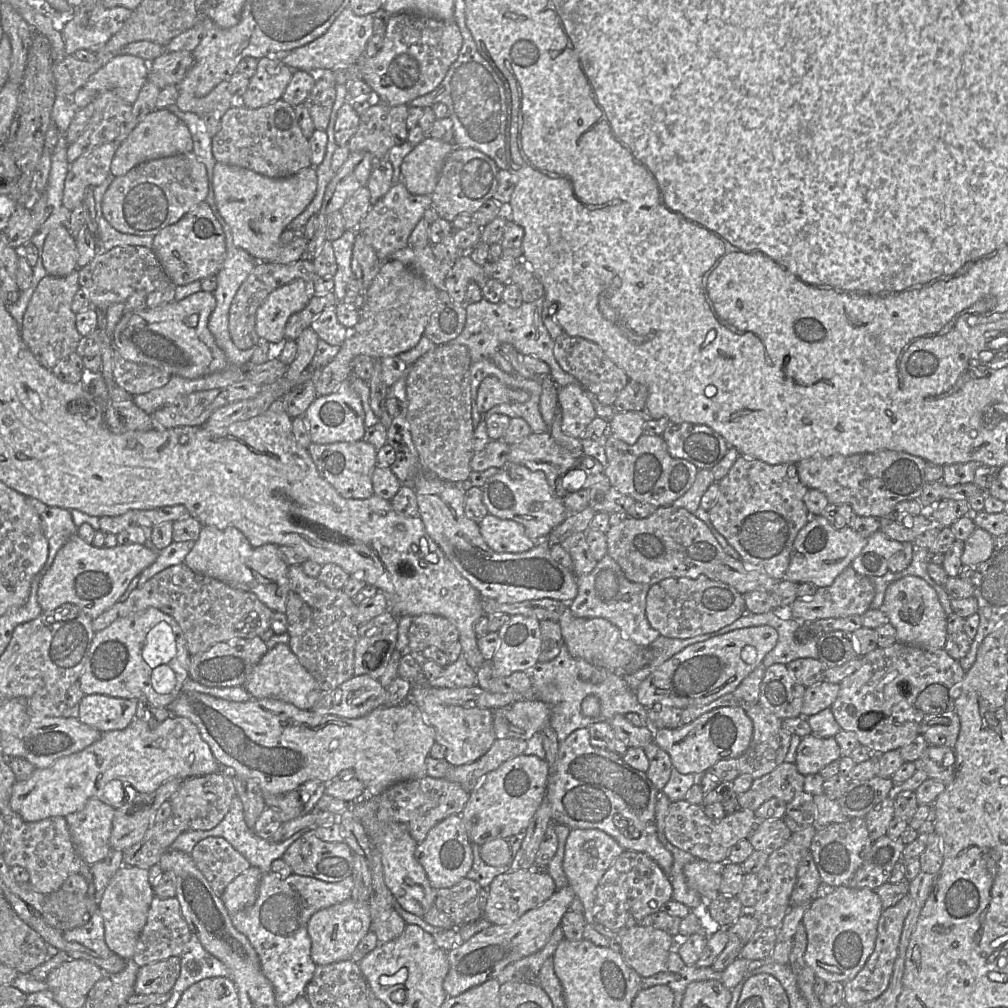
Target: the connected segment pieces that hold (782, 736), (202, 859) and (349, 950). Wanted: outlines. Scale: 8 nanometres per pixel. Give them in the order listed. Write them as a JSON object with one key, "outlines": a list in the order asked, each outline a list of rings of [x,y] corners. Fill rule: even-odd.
{"outlines":[[[[759,704],[746,714],[753,723],[753,735],[747,750],[737,758],[738,771],[757,779],[785,762],[792,735],[782,728],[782,719]]],[[[207,837],[199,841],[193,848],[191,857],[214,892],[219,895],[251,866],[223,837]]],[[[351,898],[315,912],[308,921],[311,939],[311,958],[316,965],[327,965],[351,959],[360,940],[371,930],[368,901],[355,901]]]]}

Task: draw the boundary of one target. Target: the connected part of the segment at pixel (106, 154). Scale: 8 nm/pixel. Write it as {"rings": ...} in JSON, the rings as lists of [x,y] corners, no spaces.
{"rings":[[[117,142],[103,144],[70,164],[62,199],[62,204],[67,210],[72,211],[81,205],[86,192],[106,180],[119,145]]]}

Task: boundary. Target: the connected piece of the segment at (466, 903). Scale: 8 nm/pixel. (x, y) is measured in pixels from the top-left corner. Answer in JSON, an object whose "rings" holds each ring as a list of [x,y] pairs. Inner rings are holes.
{"rings":[[[466,877],[451,887],[436,890],[434,906],[446,913],[457,927],[483,917],[478,896],[482,887]]]}

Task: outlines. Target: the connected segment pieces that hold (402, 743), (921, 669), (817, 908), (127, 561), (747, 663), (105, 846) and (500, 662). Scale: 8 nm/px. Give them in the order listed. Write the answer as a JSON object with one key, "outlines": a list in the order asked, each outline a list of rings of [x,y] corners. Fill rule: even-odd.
{"outlines":[[[[195,691],[181,692],[179,696],[167,707],[174,716],[182,716],[190,719],[198,728],[202,738],[211,748],[217,761],[222,766],[222,771],[230,771],[233,776],[242,776],[253,779],[264,793],[284,795],[308,780],[320,780],[329,783],[337,779],[338,774],[345,769],[353,769],[357,777],[365,786],[365,793],[372,798],[378,798],[381,793],[394,783],[417,779],[427,776],[426,759],[431,747],[435,743],[435,730],[428,724],[419,707],[412,701],[406,701],[401,705],[387,707],[379,706],[358,718],[346,718],[336,715],[322,715],[312,709],[302,710],[294,704],[284,702],[277,698],[250,699],[246,702],[232,702],[216,698],[208,694]]],[[[897,641],[889,647],[877,647],[872,652],[862,656],[862,665],[860,668],[840,682],[838,696],[830,708],[835,720],[840,725],[842,730],[855,732],[861,745],[868,747],[875,754],[884,754],[888,751],[900,749],[903,746],[908,745],[918,735],[923,735],[928,728],[941,723],[941,718],[946,718],[946,715],[943,715],[944,713],[953,712],[955,710],[955,700],[960,695],[960,688],[964,677],[965,671],[961,667],[959,661],[950,657],[943,648],[928,650],[921,647],[906,645]]],[[[848,885],[823,887],[804,913],[808,944],[805,961],[825,982],[848,982],[864,967],[875,948],[877,926],[884,908],[875,890]]],[[[76,533],[58,550],[52,565],[41,577],[37,601],[43,612],[73,604],[82,614],[94,619],[119,601],[131,580],[150,566],[157,556],[158,550],[138,543],[96,547]]],[[[763,625],[733,630],[690,645],[654,669],[638,686],[636,698],[645,708],[656,703],[680,709],[707,705],[733,692],[762,664],[777,641],[777,630]]],[[[90,798],[81,810],[66,816],[72,842],[84,863],[94,865],[103,860],[112,850],[110,835],[114,814],[114,807],[103,803],[97,798]]],[[[514,615],[505,623],[498,631],[498,647],[490,661],[494,676],[507,677],[515,672],[526,672],[529,676],[529,671],[536,665],[541,653],[542,637],[540,630],[540,621],[535,617]]]]}

